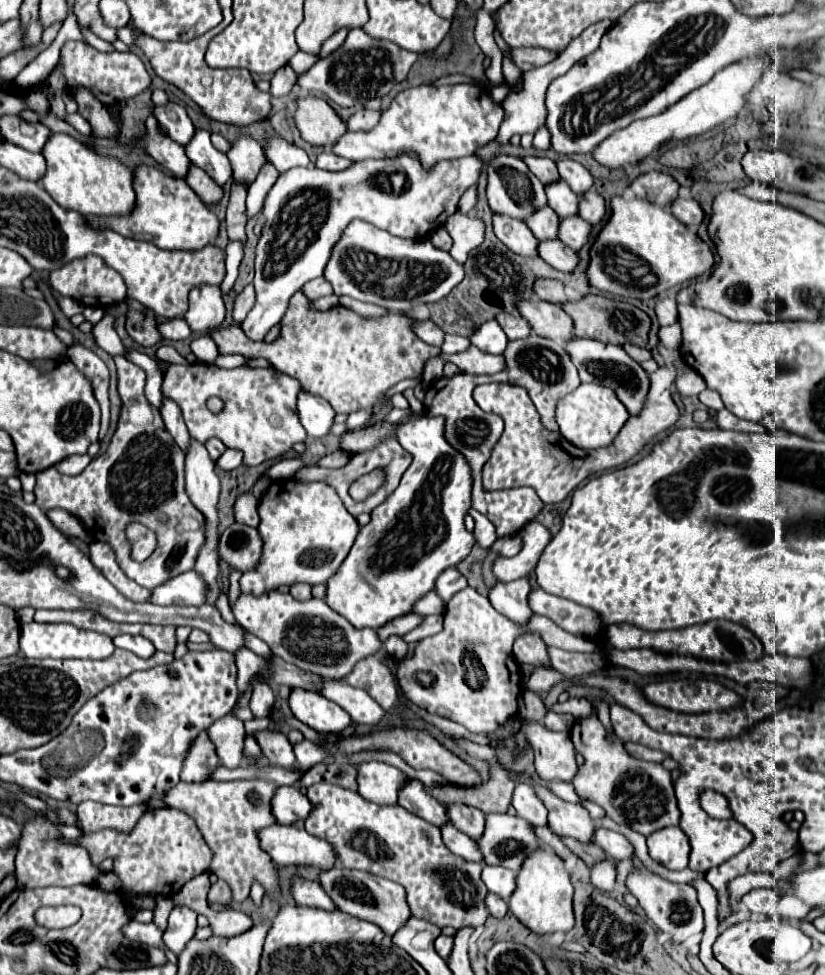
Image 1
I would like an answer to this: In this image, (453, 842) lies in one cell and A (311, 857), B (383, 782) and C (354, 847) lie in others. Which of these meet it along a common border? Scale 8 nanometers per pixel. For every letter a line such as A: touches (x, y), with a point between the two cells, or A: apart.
A: apart
B: apart
C: touches (455, 853)

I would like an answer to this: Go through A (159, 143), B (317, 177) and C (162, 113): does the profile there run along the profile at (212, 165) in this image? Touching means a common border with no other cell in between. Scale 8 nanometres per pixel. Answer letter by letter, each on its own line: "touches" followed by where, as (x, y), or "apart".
A: touches (187, 156)
B: apart
C: touches (191, 138)

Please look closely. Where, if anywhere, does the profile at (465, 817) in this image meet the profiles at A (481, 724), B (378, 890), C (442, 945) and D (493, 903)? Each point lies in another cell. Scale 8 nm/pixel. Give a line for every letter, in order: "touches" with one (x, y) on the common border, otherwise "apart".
A: apart
B: apart
C: apart
D: apart

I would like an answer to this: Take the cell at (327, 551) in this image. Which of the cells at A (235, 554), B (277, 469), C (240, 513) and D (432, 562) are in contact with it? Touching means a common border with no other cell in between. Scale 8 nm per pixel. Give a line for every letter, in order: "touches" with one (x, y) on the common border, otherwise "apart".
A: touches (261, 552)
B: touches (282, 479)
C: touches (258, 514)
D: touches (345, 556)

